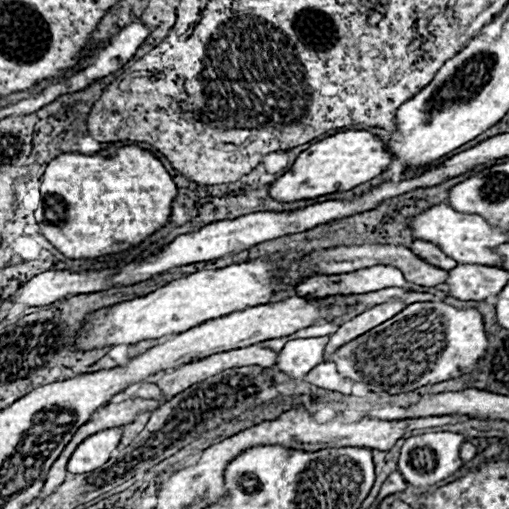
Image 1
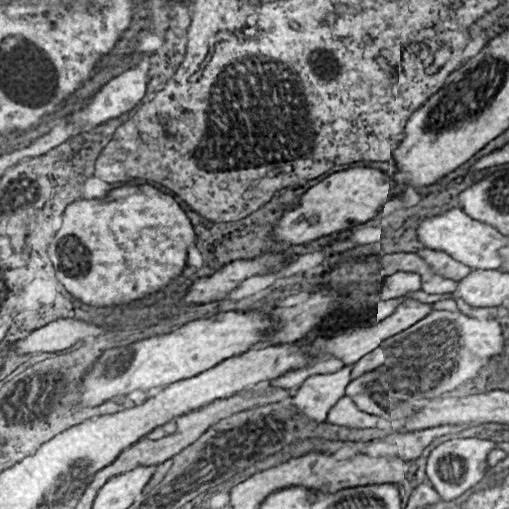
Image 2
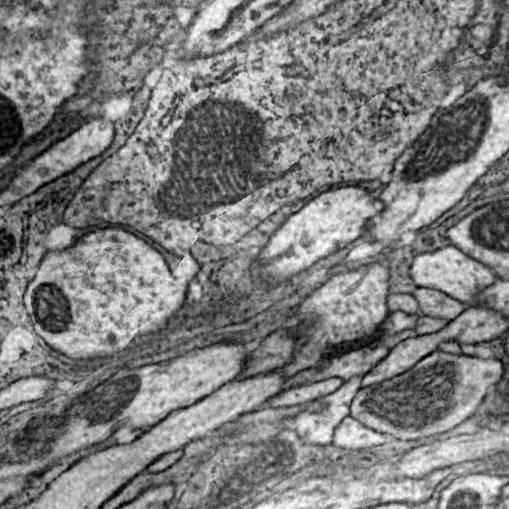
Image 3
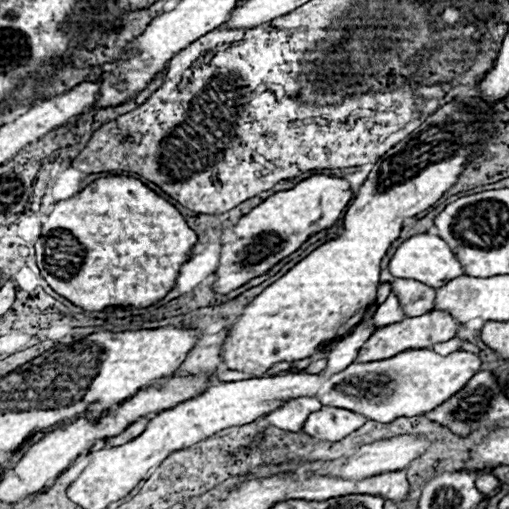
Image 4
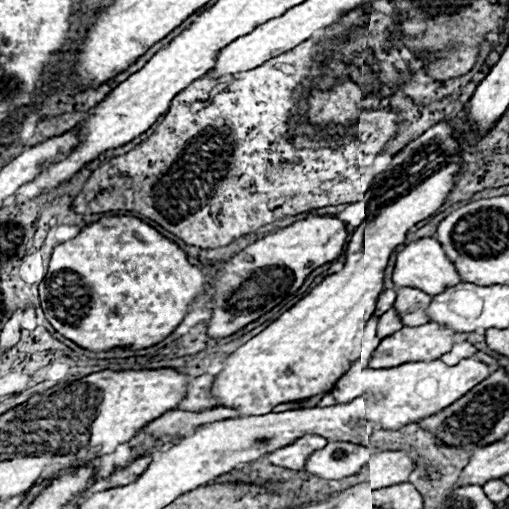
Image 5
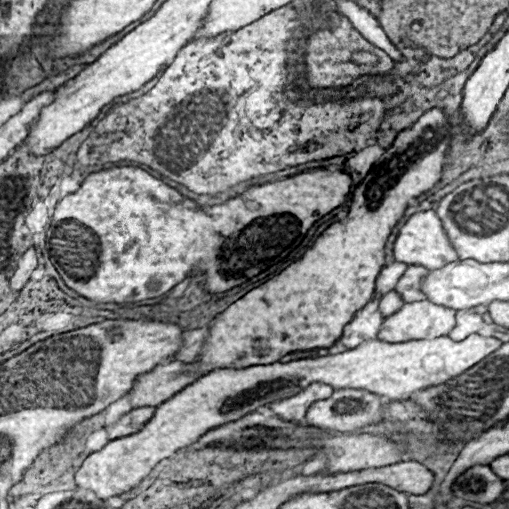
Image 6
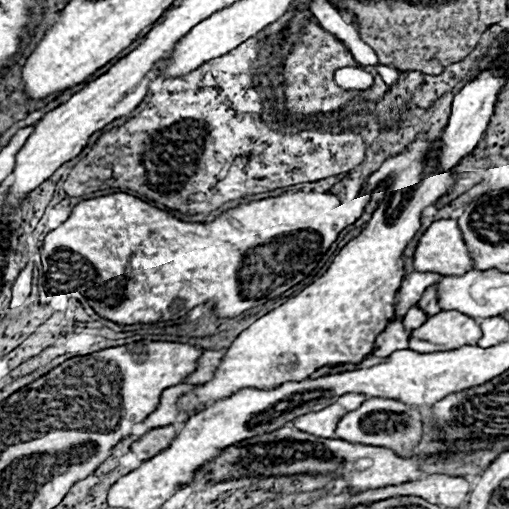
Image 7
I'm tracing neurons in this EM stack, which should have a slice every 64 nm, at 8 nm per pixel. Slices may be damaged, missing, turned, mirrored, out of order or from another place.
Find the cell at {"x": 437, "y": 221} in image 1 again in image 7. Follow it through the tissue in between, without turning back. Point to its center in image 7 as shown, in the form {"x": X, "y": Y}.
{"x": 442, "y": 250}

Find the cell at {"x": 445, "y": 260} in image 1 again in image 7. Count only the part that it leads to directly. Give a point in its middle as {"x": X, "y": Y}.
{"x": 429, "y": 303}

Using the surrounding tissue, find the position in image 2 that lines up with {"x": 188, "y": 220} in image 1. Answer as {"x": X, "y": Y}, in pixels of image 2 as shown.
{"x": 206, "y": 260}

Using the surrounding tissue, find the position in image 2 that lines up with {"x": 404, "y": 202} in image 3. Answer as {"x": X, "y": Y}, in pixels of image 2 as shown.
{"x": 409, "y": 162}

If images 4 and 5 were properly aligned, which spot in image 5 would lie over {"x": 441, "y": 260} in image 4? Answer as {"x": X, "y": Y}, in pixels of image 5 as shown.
{"x": 446, "y": 268}

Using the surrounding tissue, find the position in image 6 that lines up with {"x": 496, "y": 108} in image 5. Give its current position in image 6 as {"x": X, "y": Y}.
{"x": 501, "y": 83}

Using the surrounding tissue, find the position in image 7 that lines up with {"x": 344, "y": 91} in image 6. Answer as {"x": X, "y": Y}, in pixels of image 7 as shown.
{"x": 334, "y": 111}

